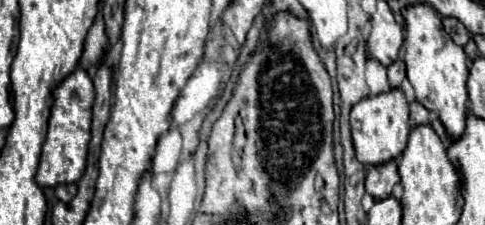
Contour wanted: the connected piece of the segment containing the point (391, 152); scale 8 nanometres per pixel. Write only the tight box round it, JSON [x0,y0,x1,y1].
[351,87,409,165]

